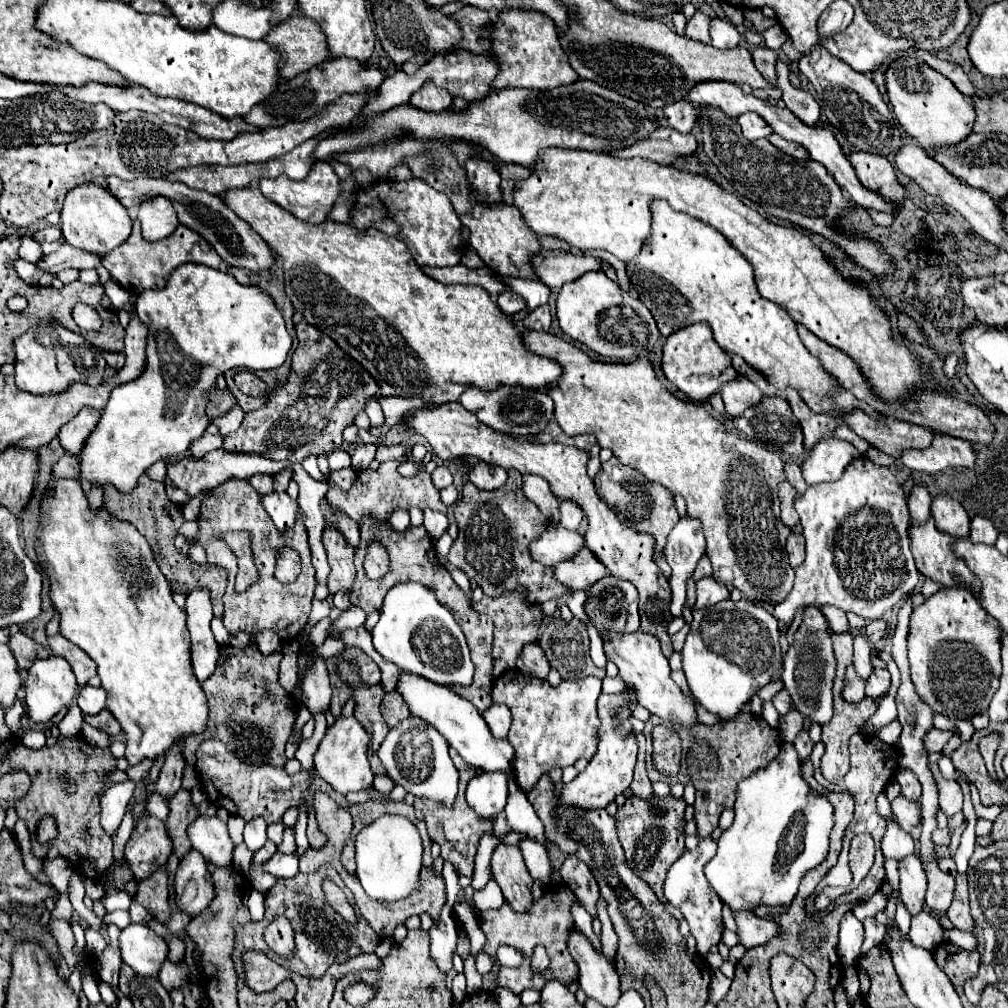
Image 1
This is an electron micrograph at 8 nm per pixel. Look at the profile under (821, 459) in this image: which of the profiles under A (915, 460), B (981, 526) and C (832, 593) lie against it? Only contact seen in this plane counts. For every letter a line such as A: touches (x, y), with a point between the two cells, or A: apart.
A: apart
B: apart
C: touches (835, 479)

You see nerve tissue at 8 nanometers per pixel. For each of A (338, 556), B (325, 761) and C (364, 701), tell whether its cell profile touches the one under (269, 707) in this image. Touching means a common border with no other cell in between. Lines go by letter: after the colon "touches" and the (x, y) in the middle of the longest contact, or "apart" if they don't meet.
A: apart
B: apart
C: apart

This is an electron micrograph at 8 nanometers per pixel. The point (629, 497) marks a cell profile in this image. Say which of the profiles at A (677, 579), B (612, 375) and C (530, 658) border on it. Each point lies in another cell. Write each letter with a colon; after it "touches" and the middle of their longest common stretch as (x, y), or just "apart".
A: touches (664, 548)
B: touches (643, 474)
C: apart

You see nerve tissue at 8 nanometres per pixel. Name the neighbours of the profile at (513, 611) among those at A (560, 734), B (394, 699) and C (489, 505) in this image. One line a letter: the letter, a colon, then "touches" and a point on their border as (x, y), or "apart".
A: touches (504, 671)
B: apart
C: touches (515, 592)

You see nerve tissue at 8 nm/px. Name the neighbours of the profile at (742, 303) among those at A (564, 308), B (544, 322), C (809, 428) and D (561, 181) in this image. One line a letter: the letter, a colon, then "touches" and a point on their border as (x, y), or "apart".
A: touches (649, 310)
B: apart
C: touches (790, 387)
D: touches (724, 237)

